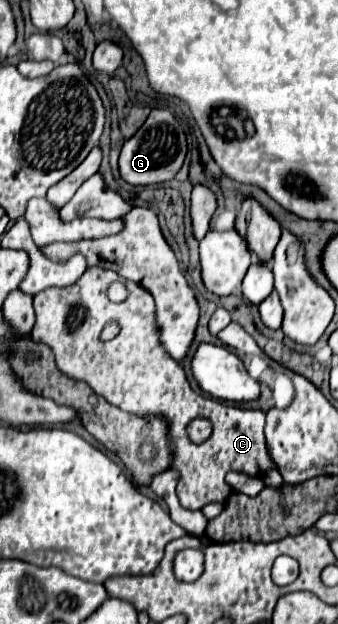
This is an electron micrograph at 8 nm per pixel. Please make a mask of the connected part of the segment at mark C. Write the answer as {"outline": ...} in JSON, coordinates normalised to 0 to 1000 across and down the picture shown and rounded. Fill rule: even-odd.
{"outline":[[[260,429],[213,458],[189,462],[142,462],[101,474],[101,497],[107,497],[107,522],[95,529],[95,545],[124,548],[154,558],[166,587],[183,599],[195,599],[213,609],[254,612],[284,631],[308,635],[331,651],[396,663],[408,670],[485,670],[497,676],[497,708],[509,721],[509,744],[503,753],[521,753],[533,760],[521,788],[527,801],[556,817],[592,817],[621,804],[669,804],[669,798],[686,792],[686,779],[663,772],[663,763],[675,756],[716,756],[746,766],[781,763],[793,753],[822,750],[793,724],[793,712],[781,702],[781,676],[787,663],[775,657],[728,657],[728,654],[692,654],[669,651],[651,641],[604,638],[580,631],[538,593],[527,593],[527,580],[509,577],[497,567],[485,567],[479,554],[467,551],[467,529],[456,516],[456,484],[444,471],[426,471],[414,458],[396,452],[379,452],[355,446],[349,439],[331,439],[331,433],[296,433],[296,429]],[[331,452],[361,452],[379,465],[379,478],[367,484],[331,484],[320,481],[314,468]],[[320,516],[349,516],[355,535],[320,548],[296,545],[302,526]],[[568,667],[609,667],[621,670],[633,692],[621,705],[598,712],[574,712],[550,696],[550,679],[568,673]]]}

